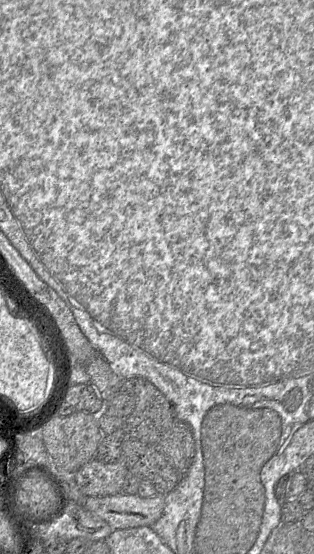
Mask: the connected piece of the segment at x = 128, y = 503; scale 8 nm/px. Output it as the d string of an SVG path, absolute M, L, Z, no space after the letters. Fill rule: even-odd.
M118 493L88 496L83 507L106 521L113 530L152 526L162 515L165 494L153 497Z

